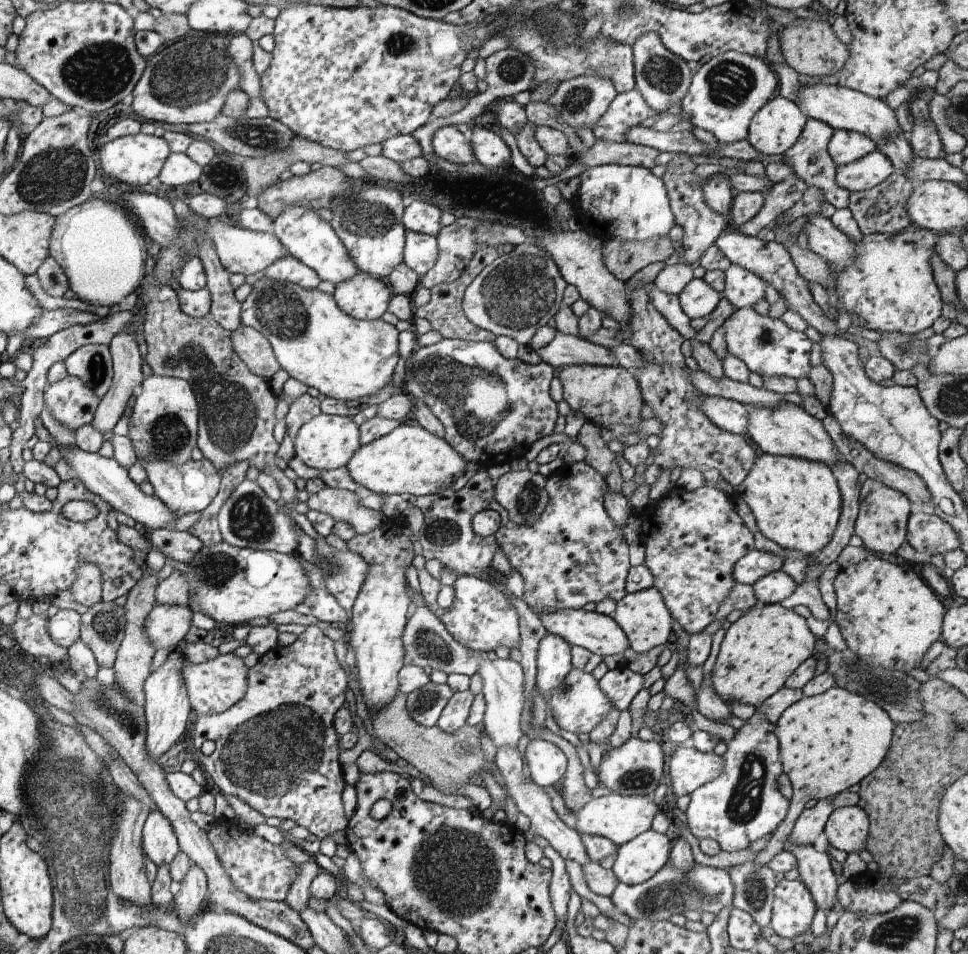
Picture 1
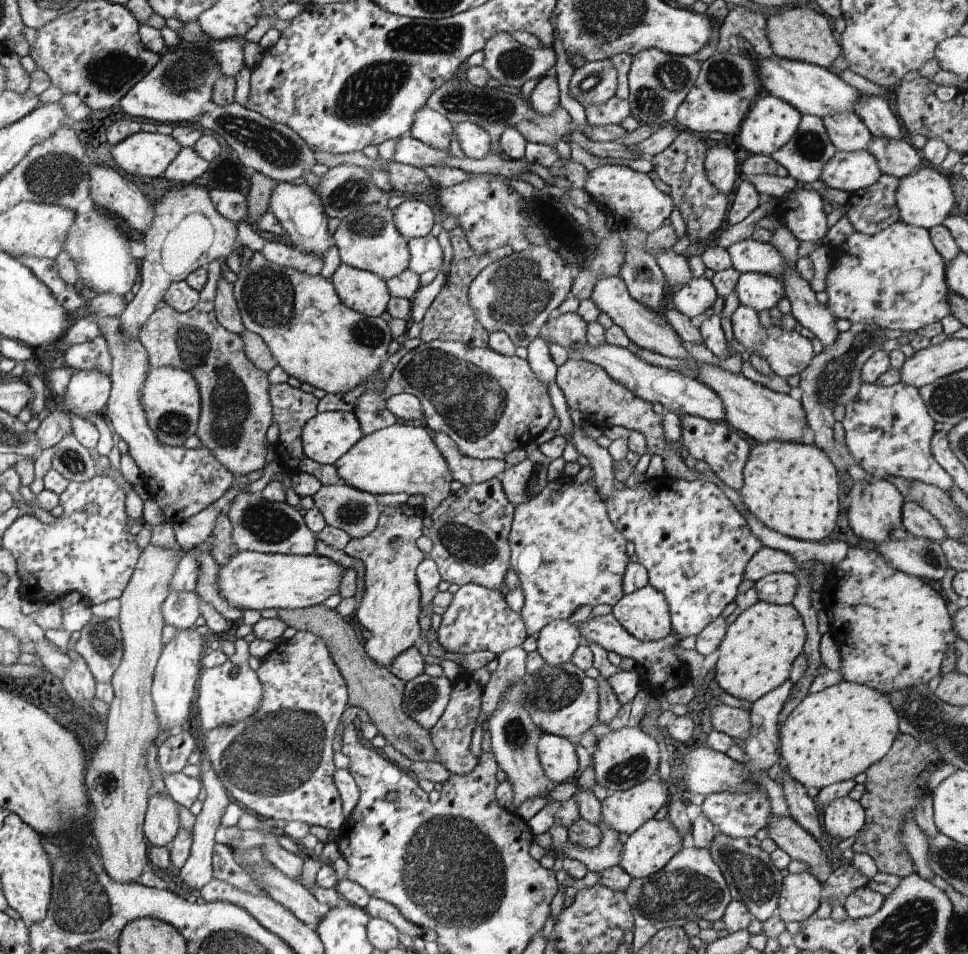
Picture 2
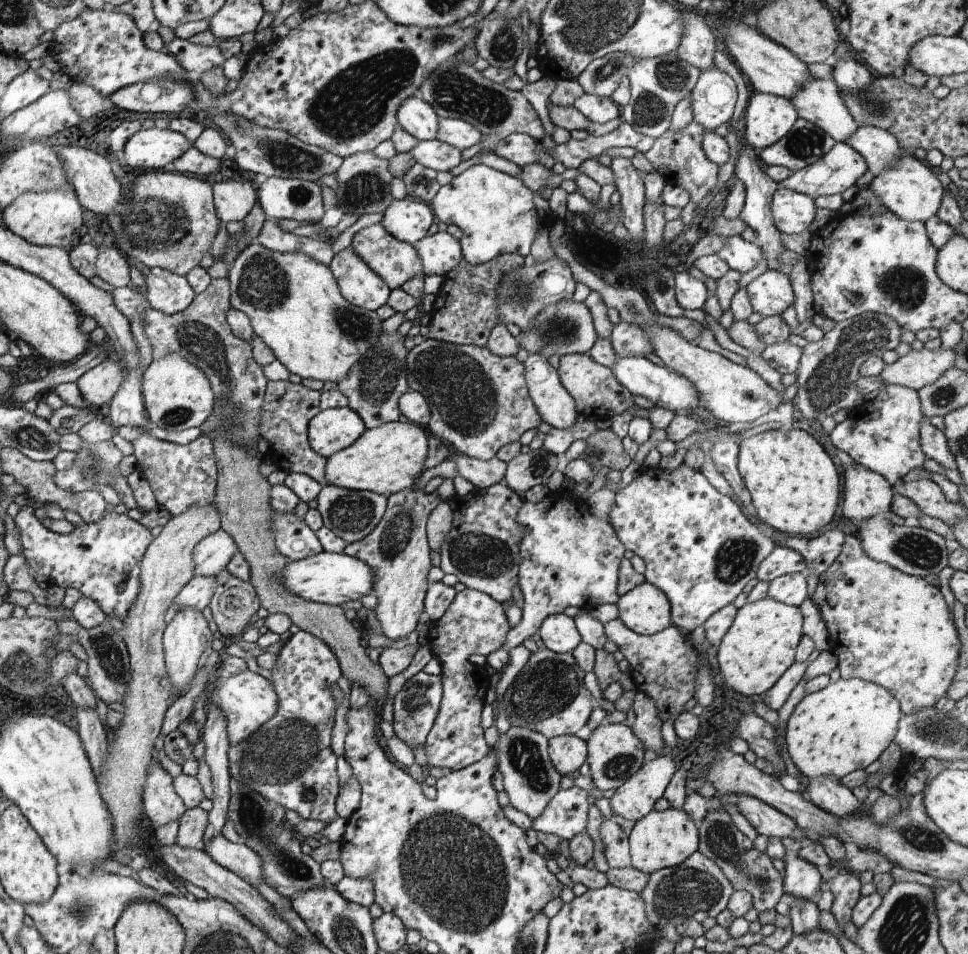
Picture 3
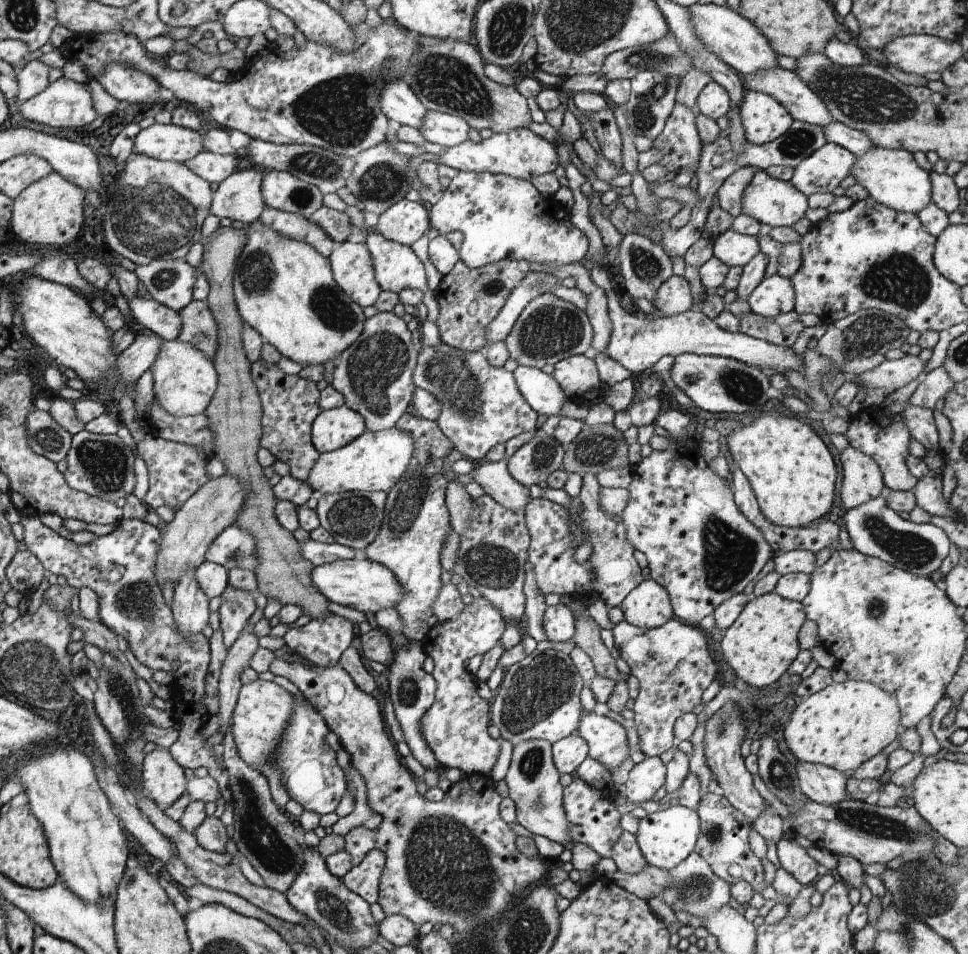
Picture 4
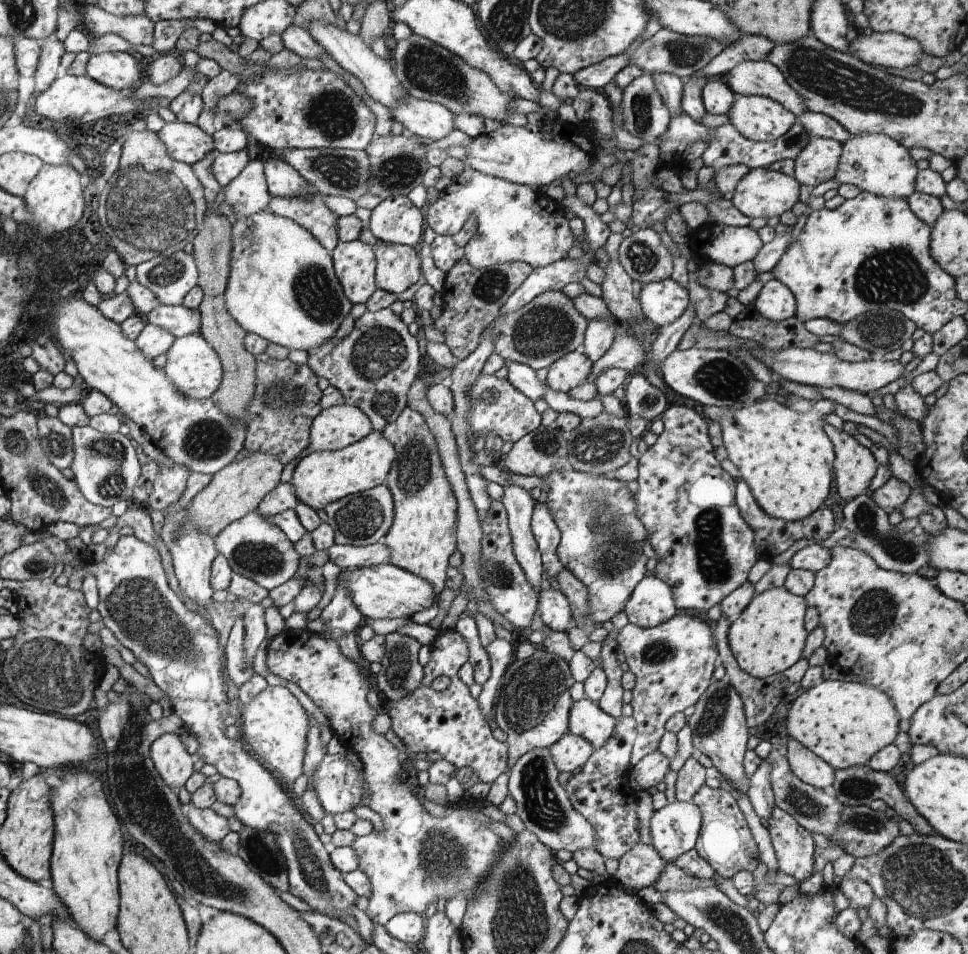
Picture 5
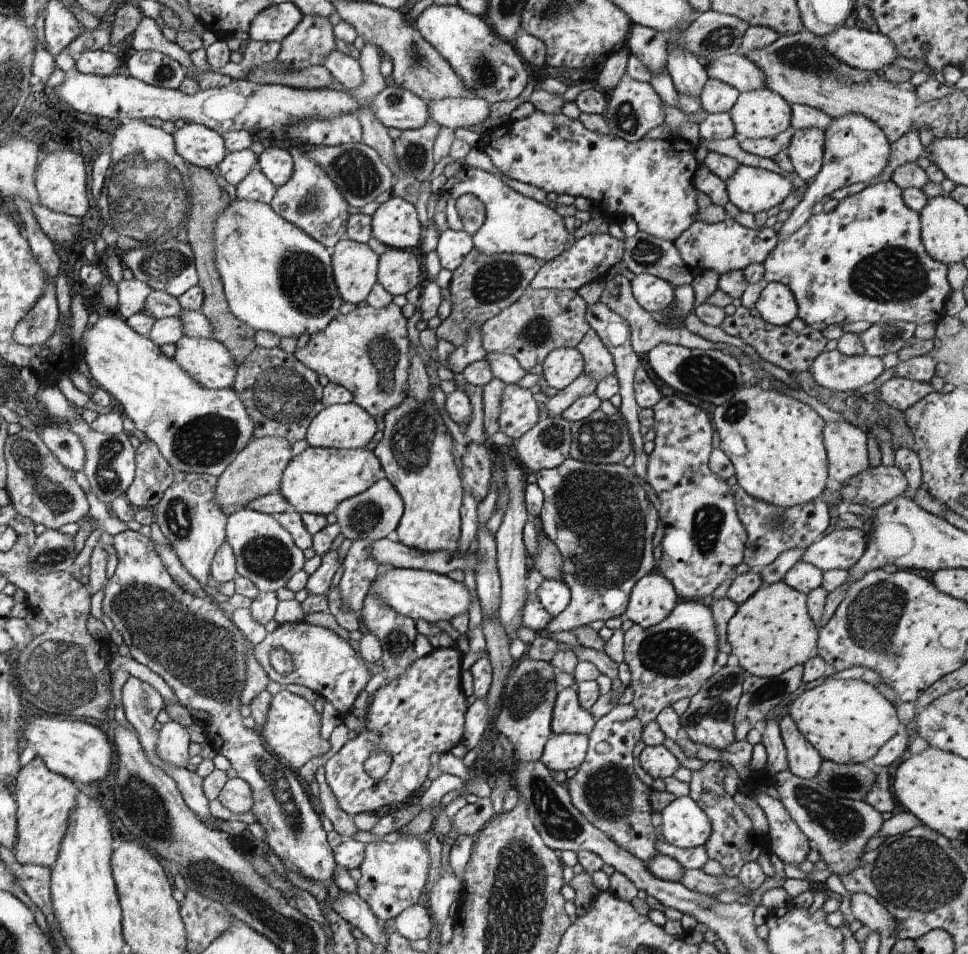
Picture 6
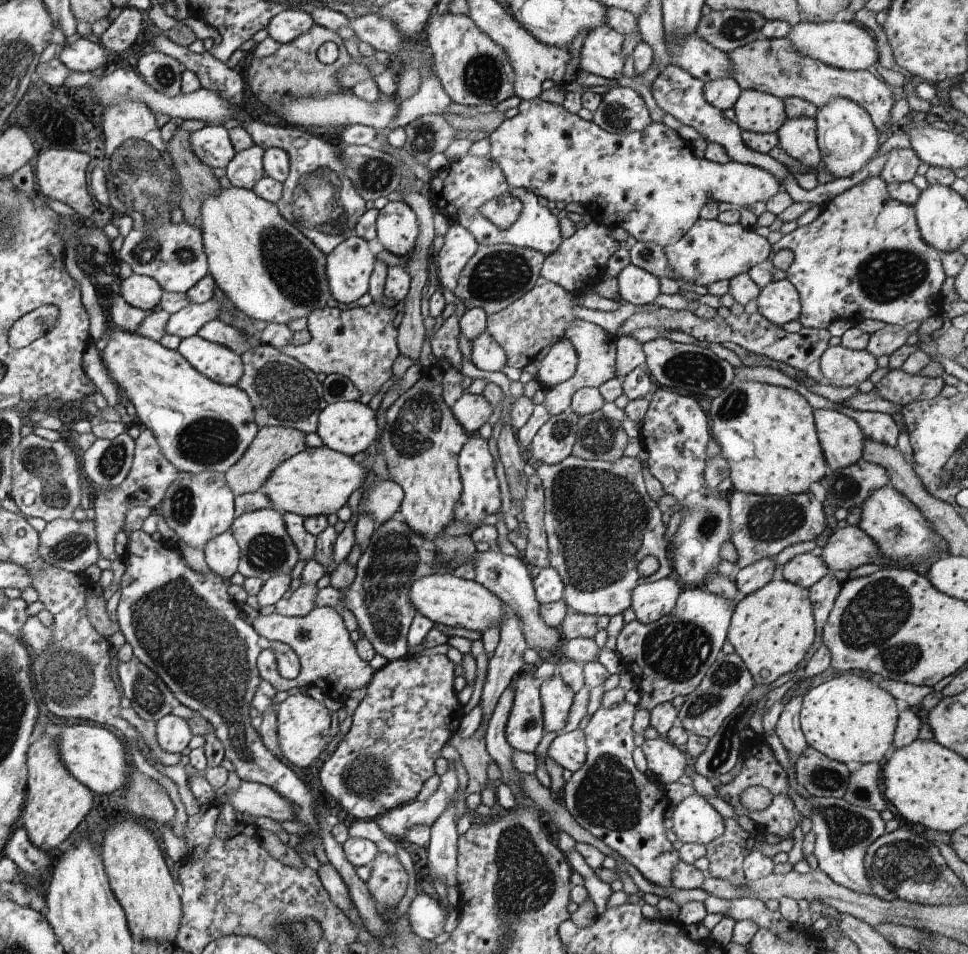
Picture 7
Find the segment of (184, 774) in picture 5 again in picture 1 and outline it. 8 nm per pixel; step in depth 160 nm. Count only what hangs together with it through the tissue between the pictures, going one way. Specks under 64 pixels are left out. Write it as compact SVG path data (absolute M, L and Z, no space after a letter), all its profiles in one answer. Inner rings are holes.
M151 812L145 825L145 854L156 866L170 866L181 852L177 834L164 814Z

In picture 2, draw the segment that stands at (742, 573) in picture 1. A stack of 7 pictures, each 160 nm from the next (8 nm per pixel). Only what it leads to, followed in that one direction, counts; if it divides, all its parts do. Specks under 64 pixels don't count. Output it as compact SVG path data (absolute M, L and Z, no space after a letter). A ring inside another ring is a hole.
M762 547L746 565L745 578L756 582L770 573L792 573L800 570L797 560L787 552Z

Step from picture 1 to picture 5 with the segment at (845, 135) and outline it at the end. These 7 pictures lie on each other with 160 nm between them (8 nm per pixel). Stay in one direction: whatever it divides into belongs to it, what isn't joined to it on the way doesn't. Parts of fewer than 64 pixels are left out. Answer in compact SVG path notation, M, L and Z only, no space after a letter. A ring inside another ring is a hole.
M744 61L727 72L723 80L740 95L770 97L790 109L798 118L808 111L800 95L785 81L784 75L771 62Z

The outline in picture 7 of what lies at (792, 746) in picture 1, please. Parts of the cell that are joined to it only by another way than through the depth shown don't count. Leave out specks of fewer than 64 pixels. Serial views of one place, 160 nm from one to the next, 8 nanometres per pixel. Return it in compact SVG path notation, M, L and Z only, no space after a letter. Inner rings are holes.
M842 674L823 684L811 688L804 696L799 714L800 724L810 748L819 750L832 760L848 762L882 764L889 756L894 742L896 721L902 705L873 680L862 678L858 674Z

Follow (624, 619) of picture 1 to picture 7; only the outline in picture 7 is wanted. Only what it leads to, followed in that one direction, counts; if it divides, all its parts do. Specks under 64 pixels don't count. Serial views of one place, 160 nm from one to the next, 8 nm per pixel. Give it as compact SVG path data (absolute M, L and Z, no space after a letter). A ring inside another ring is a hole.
M674 578L649 580L632 591L631 607L642 624L653 623L670 614L684 586Z

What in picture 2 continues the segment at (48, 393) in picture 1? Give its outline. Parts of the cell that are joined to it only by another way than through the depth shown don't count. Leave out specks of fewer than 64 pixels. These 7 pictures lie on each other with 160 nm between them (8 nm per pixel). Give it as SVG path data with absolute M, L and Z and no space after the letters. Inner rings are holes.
M99 370L74 371L63 397L55 399L57 407L76 414L104 414L111 391L111 378Z

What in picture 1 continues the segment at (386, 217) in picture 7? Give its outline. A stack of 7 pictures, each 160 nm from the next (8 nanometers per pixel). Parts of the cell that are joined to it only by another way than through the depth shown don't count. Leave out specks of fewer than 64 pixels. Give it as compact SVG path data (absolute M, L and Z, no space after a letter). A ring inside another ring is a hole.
M416 200L405 208L402 223L406 231L436 238L442 229L442 213L438 206L428 204L424 200Z

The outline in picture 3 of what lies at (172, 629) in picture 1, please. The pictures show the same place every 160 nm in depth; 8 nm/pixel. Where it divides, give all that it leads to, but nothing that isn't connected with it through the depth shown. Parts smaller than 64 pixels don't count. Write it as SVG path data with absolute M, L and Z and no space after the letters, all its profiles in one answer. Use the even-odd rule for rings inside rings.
M195 574L172 603L178 611L188 607L203 611L211 603L211 598L215 595L216 580L215 575Z

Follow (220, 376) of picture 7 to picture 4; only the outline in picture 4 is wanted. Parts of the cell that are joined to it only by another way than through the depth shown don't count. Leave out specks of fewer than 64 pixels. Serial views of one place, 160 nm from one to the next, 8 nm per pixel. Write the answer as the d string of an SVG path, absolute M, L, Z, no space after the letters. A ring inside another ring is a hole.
M161 339L158 356L151 367L154 378L154 399L166 412L178 419L204 413L217 392L216 363L192 343L182 342L178 339L173 341Z

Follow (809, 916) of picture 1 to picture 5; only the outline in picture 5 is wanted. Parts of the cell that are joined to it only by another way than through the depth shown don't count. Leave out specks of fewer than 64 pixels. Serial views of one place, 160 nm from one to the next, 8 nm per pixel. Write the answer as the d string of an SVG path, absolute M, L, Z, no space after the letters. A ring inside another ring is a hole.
M772 807L767 827L778 863L778 870L802 883L814 872L814 838L781 808Z

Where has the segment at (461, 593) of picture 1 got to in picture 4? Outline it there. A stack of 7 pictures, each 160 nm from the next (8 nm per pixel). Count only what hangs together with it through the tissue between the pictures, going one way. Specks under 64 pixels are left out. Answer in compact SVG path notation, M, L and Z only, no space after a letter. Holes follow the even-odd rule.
M478 595L474 599L473 604L464 607L463 612L455 619L436 623L421 640L425 653L433 658L433 674L437 686L434 702L425 712L425 716L421 718L421 733L442 766L458 768L466 776L480 774L483 777L491 778L490 772L492 772L500 752L500 741L492 739L488 734L488 726L492 724L489 709L491 701L482 699L476 692L479 682L475 675L466 669L466 660L470 660L476 654L484 654L493 649L503 635L506 624L497 608L486 599Z

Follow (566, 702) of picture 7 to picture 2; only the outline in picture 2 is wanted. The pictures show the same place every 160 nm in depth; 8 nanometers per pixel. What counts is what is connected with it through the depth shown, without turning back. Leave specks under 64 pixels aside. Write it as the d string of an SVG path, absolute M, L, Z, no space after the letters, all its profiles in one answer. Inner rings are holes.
M626 725L619 729L611 729L598 740L596 750L592 753L596 782L607 788L610 793L614 790L625 791L652 777L658 771L662 756L658 742L644 734L640 727Z

